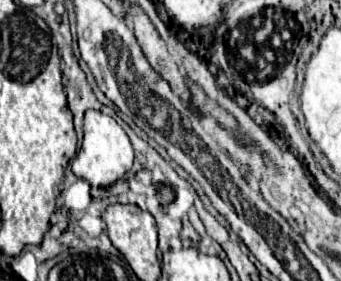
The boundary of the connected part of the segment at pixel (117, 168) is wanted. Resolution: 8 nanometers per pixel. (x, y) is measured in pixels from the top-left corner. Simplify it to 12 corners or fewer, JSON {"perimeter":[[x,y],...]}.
{"perimeter":[[86,110],[72,172],[110,188],[132,168],[134,150],[112,116]]}

